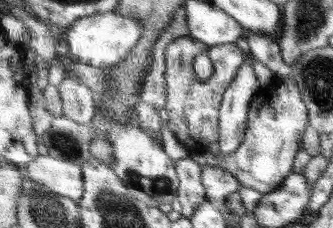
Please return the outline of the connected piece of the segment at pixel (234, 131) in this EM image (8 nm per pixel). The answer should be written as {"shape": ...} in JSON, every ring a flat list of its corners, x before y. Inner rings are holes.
{"shape":[[247,55,245,63,237,71,237,79,223,93,219,109,220,150,215,155,218,158,233,153,242,145,249,104,260,90,260,83,249,61,250,55]]}

